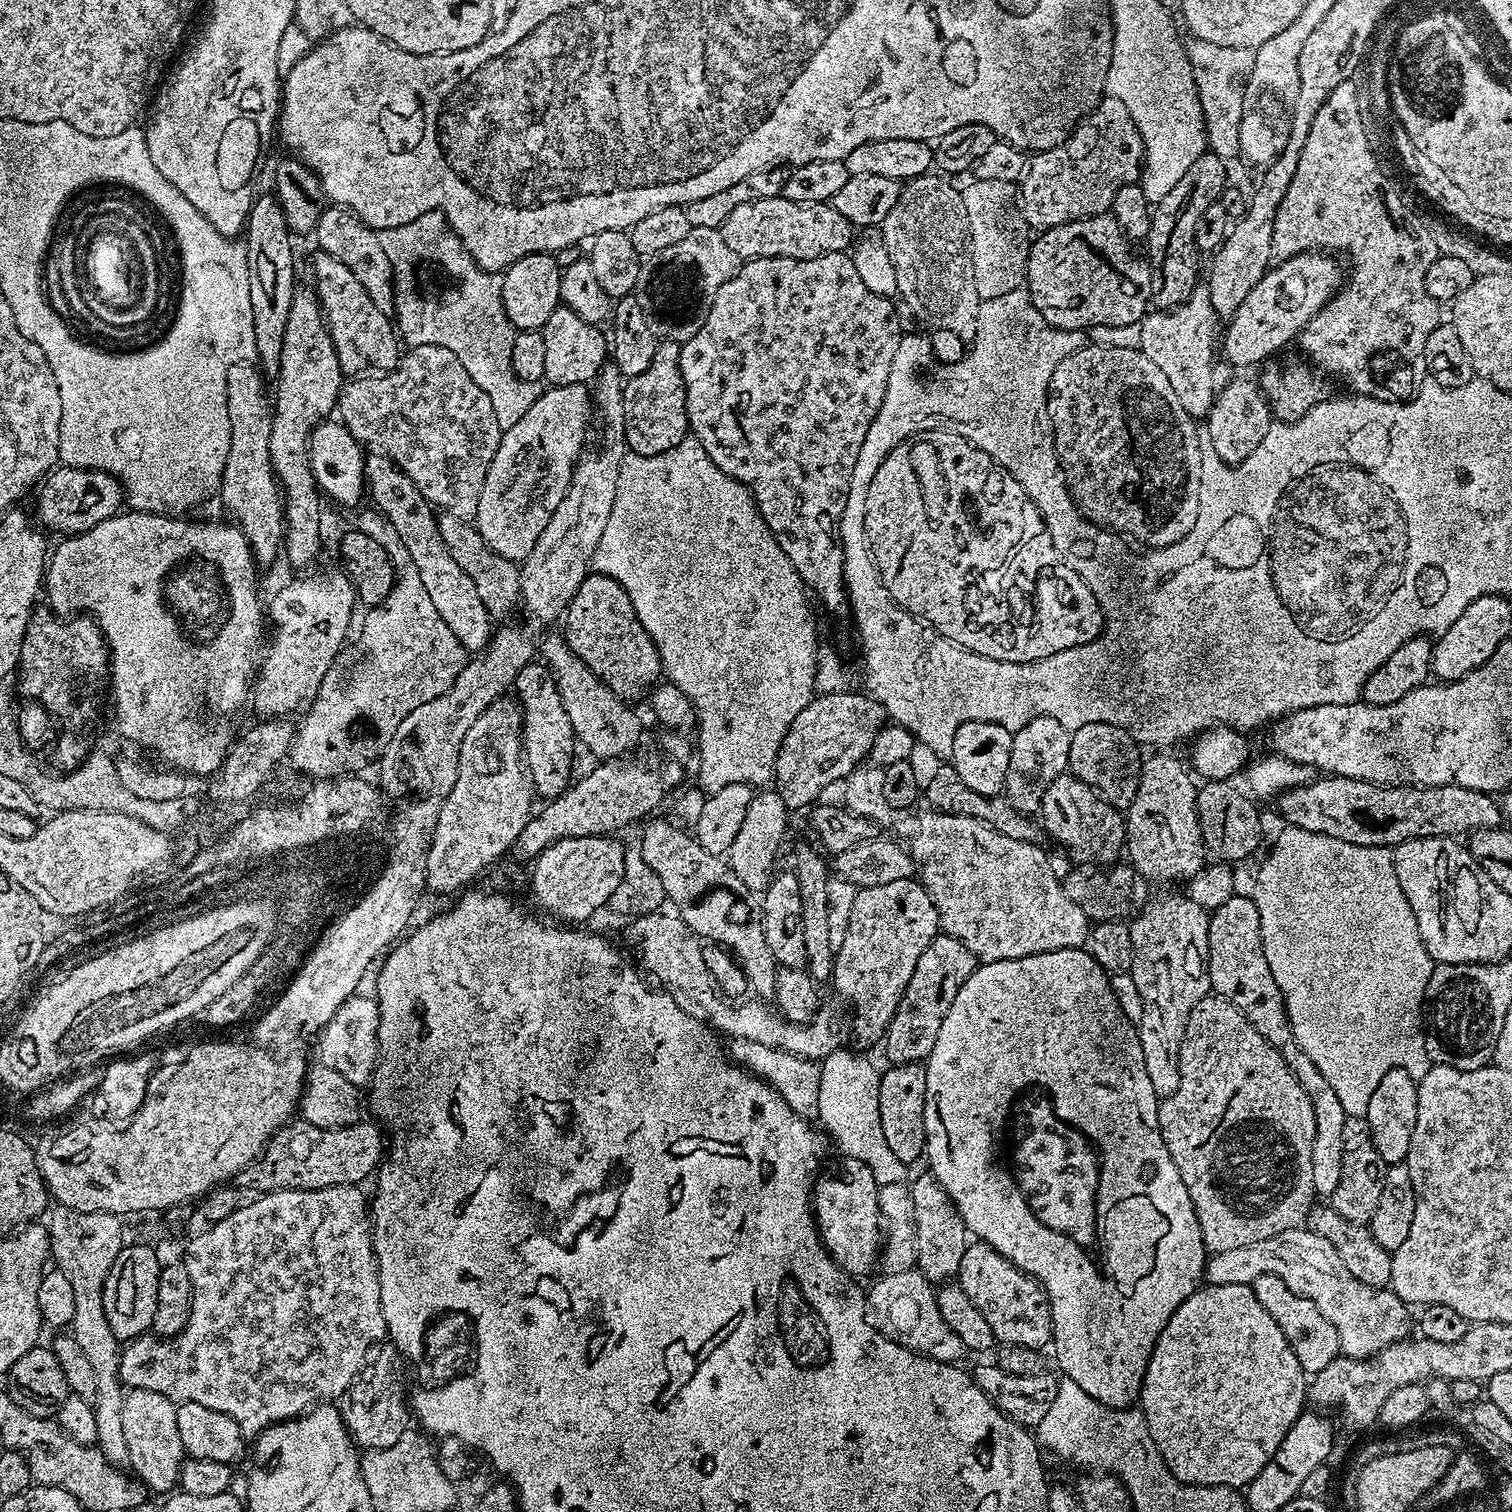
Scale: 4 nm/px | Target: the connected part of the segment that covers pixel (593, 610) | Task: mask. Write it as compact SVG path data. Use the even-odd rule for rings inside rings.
M588 574L578 586L576 596L566 609L570 650L600 677L617 697L625 698L635 690L636 684L655 685L662 676L660 655L646 630L638 622L630 598L618 582L609 576Z

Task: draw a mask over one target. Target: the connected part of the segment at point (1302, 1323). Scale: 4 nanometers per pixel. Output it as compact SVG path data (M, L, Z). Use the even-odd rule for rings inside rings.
M1262 1274L1257 1280L1252 1281L1251 1286L1258 1302L1266 1306L1266 1314L1270 1314L1270 1318L1278 1322L1282 1334L1286 1334L1286 1342L1290 1342L1305 1373L1321 1372L1341 1355L1338 1330L1330 1326L1326 1318L1322 1318L1322 1310L1318 1310L1314 1302L1302 1298L1302 1294L1294 1294L1294 1290L1290 1290L1290 1286L1286 1286L1286 1282L1282 1282L1282 1278L1274 1274Z

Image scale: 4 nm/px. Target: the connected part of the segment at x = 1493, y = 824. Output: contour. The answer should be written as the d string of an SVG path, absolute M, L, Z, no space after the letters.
M1331 774L1319 778L1279 793L1280 812L1284 815L1285 825L1326 834L1342 842L1354 842L1358 846L1393 849L1414 838L1460 838L1463 832L1483 832L1486 828L1498 828L1502 824L1499 805L1487 792L1466 790L1453 784L1441 788L1422 788L1371 784L1358 778Z

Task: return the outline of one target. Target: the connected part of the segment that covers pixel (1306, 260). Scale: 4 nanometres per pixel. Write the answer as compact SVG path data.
M1317 250L1303 252L1269 267L1250 294L1243 298L1237 312L1227 321L1228 333L1224 336L1227 363L1237 364L1240 368L1248 368L1251 364L1258 366L1275 357L1272 355L1279 348L1286 347L1291 340L1293 343L1304 331L1310 318L1314 318L1324 303L1341 289L1340 264L1335 259L1339 260L1335 255Z

